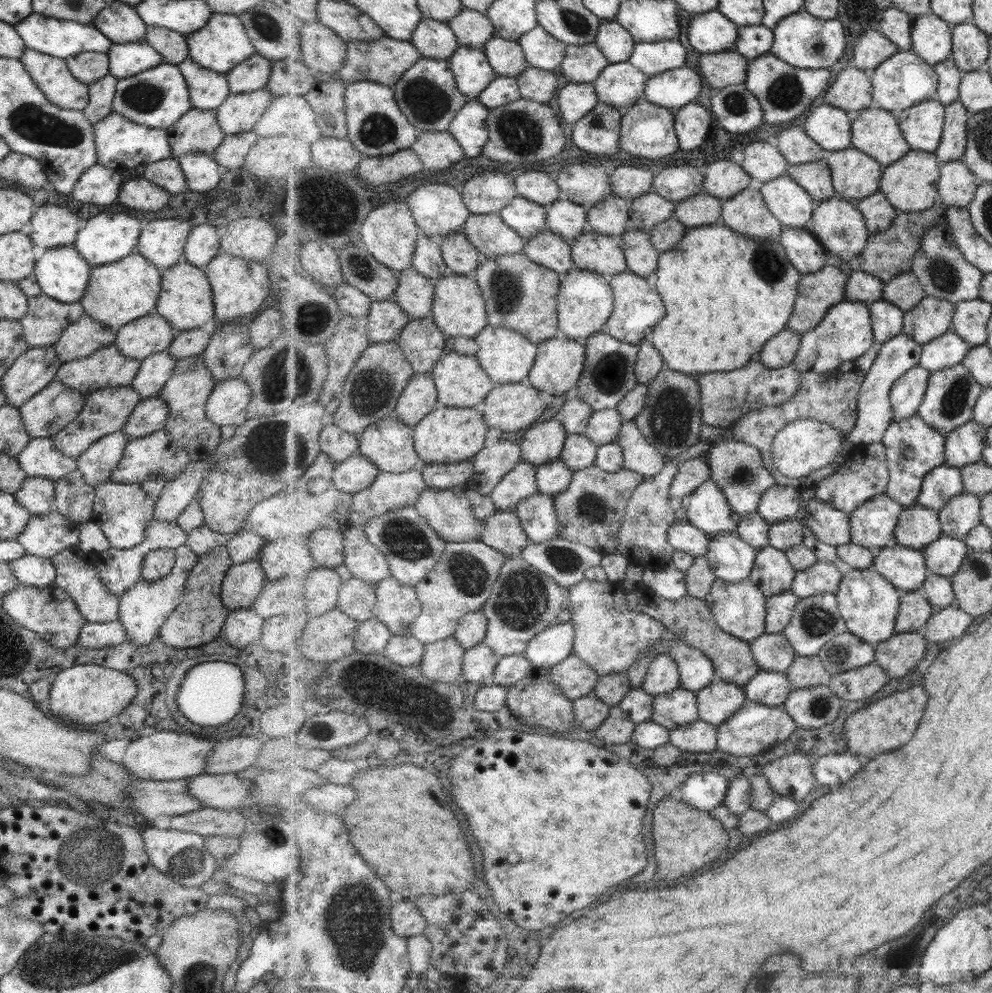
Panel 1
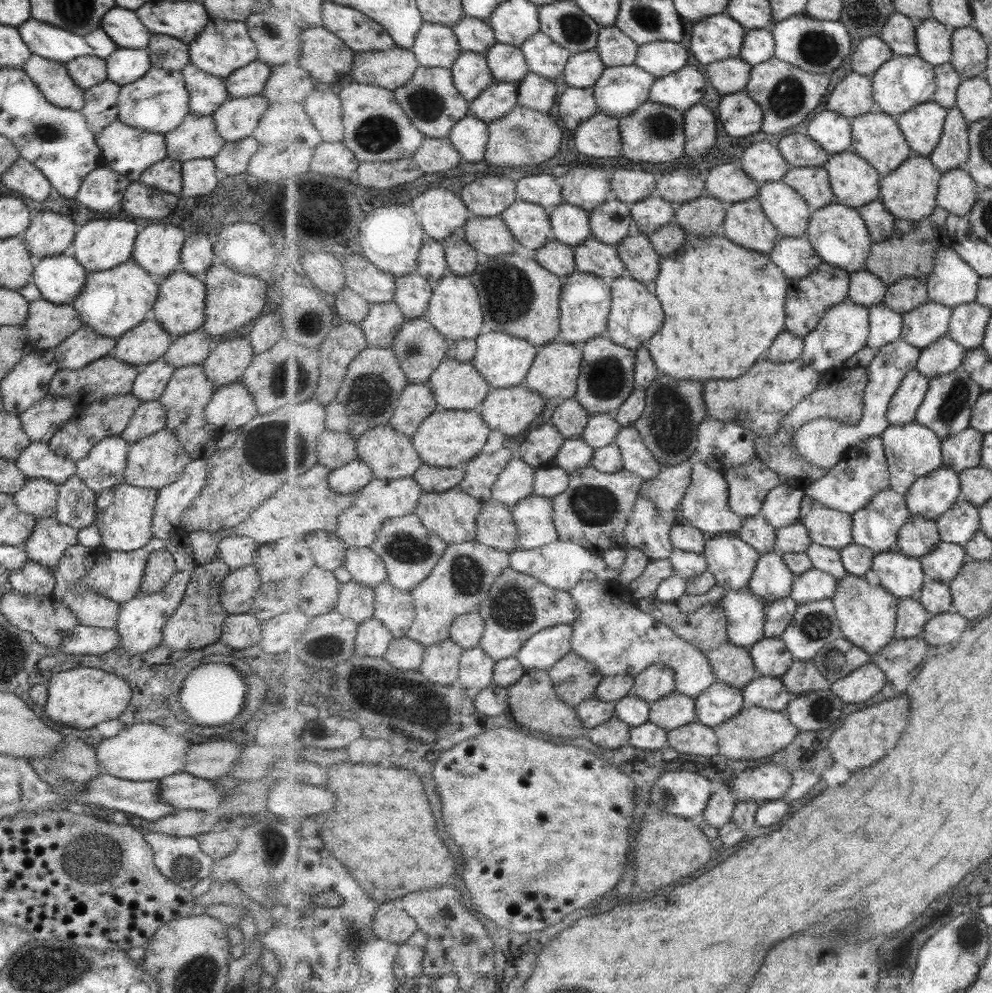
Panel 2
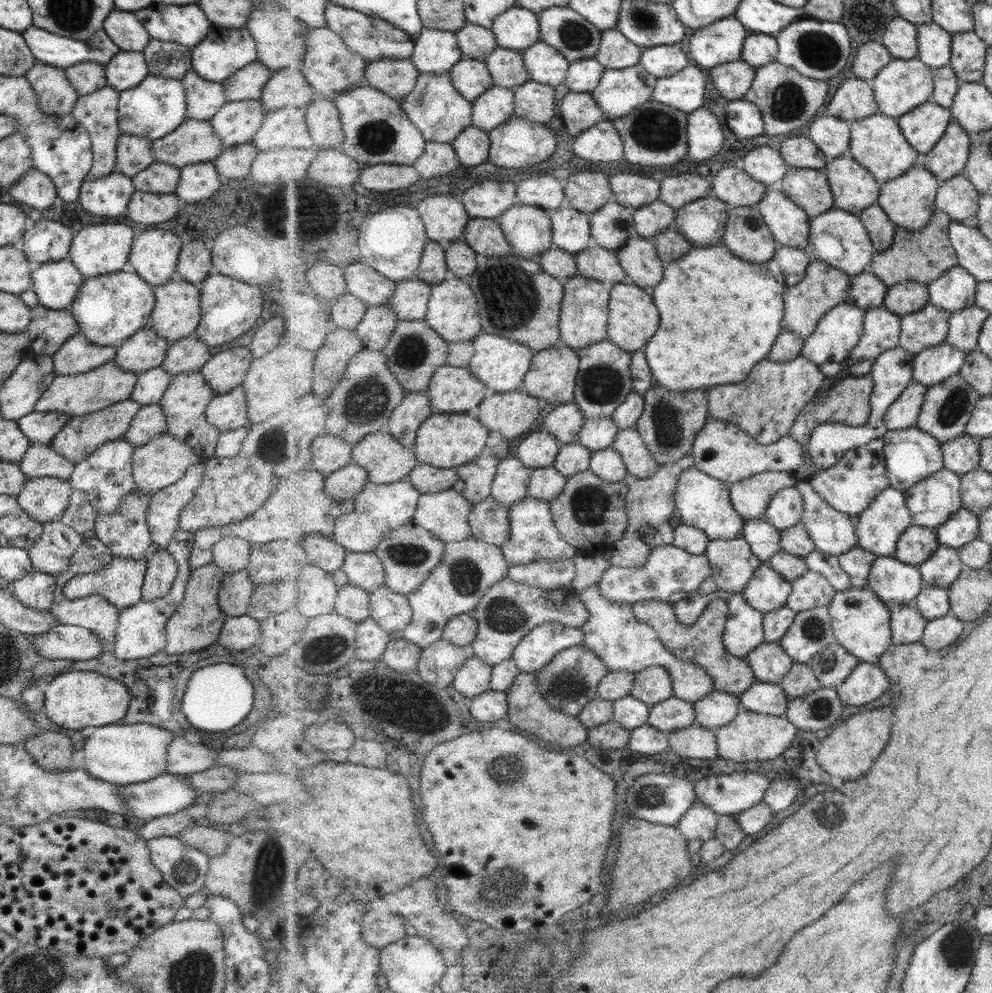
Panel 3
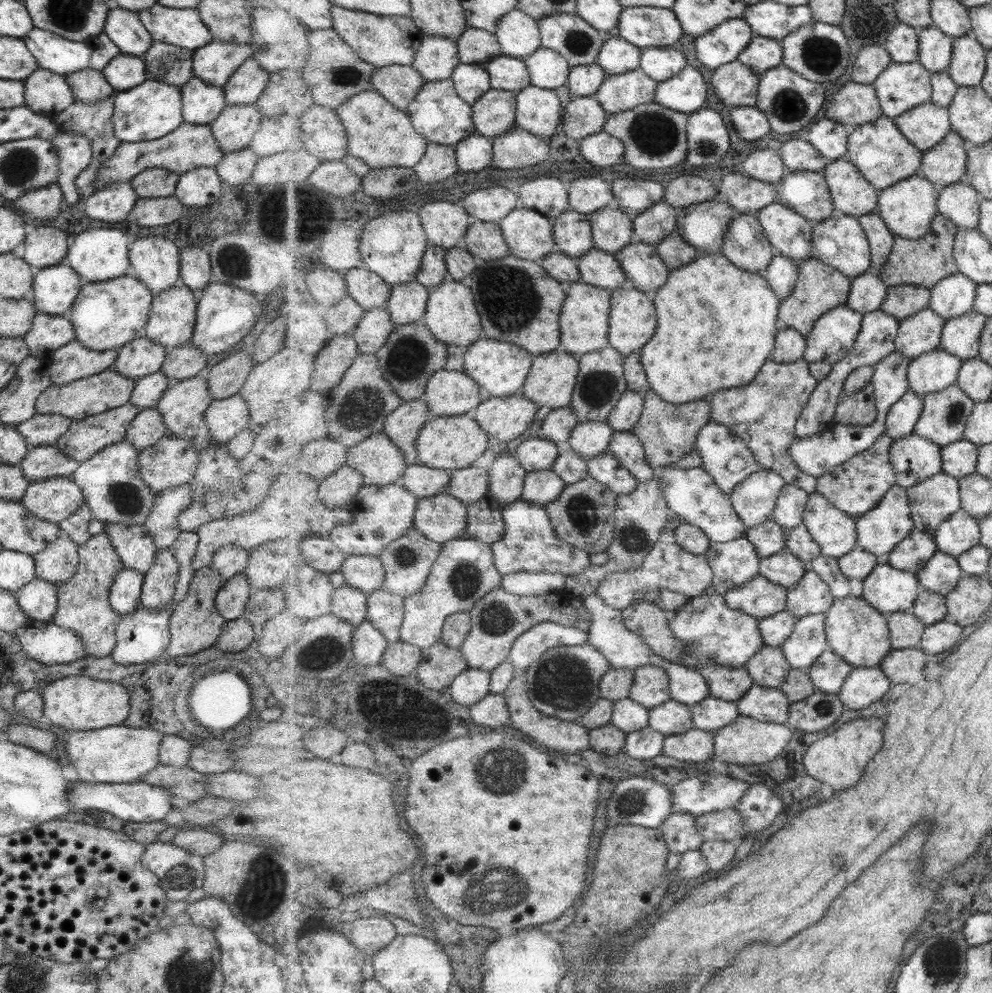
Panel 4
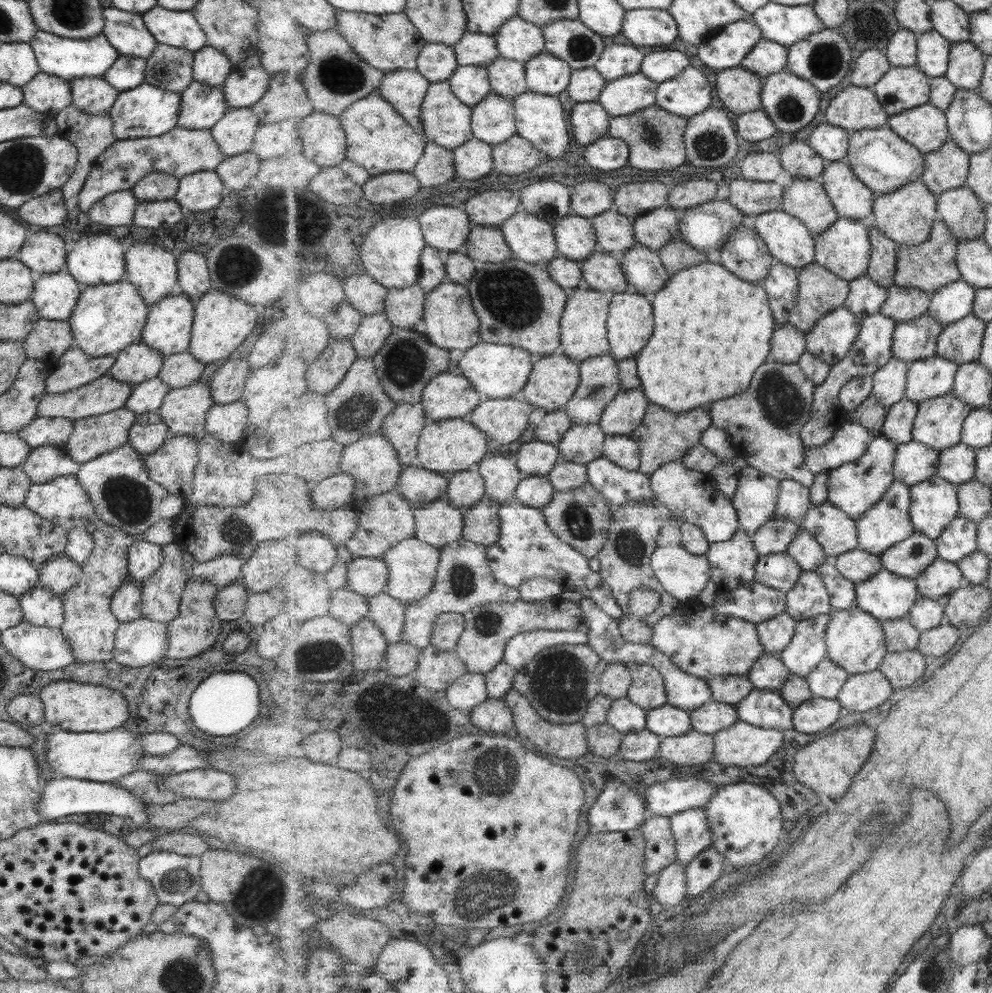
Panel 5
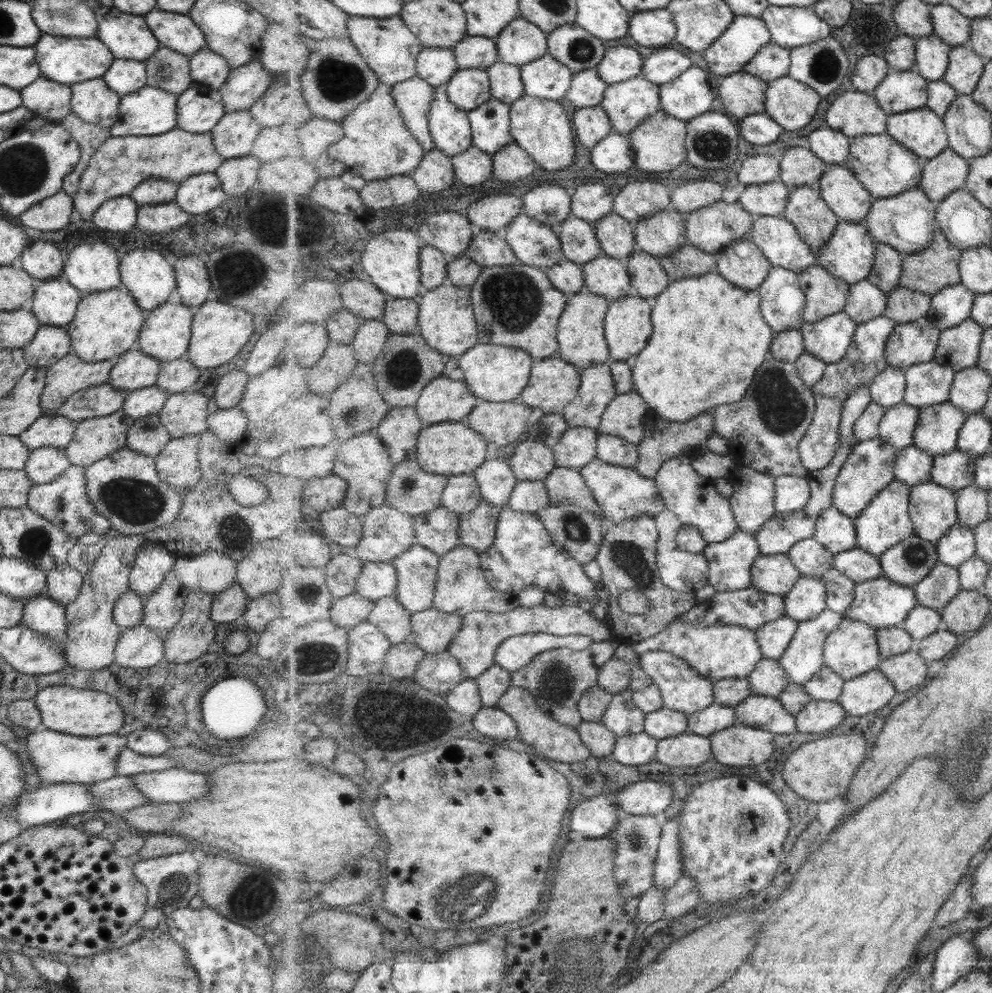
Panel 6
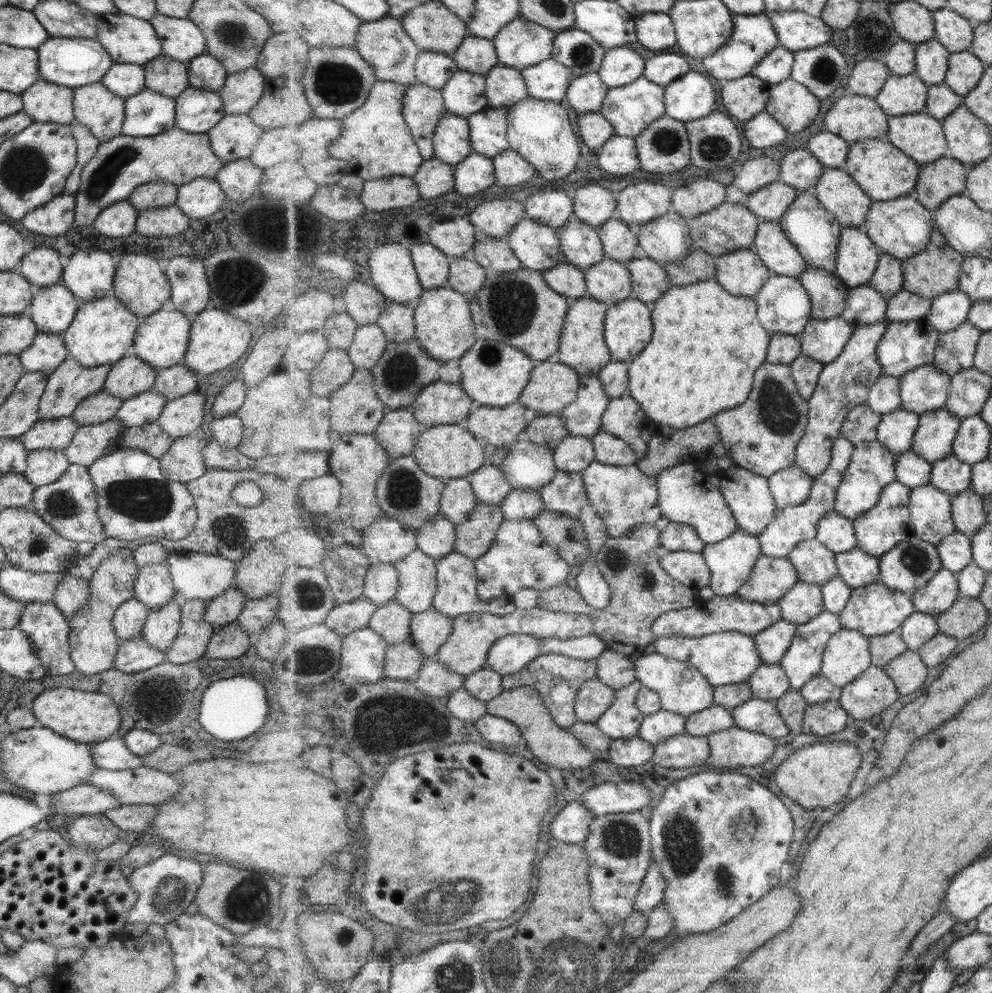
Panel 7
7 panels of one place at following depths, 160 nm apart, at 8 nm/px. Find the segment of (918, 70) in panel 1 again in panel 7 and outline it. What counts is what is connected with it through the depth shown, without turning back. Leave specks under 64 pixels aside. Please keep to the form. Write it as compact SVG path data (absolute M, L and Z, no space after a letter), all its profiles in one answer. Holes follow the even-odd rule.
M915 73L905 76L891 74L875 99L889 117L925 112L928 84Z

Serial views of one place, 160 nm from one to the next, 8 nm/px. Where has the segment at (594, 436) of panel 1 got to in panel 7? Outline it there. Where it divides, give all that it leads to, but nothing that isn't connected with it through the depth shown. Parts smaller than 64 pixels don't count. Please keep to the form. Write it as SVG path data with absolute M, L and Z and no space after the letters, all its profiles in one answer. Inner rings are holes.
M567 436L555 449L554 460L558 470L582 472L596 461L592 438Z

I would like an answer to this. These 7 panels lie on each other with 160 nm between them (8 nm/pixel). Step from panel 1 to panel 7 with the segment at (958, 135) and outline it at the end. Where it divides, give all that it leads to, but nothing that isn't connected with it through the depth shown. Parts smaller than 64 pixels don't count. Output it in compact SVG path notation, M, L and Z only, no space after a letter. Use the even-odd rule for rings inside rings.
M951 155L922 165L914 195L935 212L947 199L968 188L969 166Z

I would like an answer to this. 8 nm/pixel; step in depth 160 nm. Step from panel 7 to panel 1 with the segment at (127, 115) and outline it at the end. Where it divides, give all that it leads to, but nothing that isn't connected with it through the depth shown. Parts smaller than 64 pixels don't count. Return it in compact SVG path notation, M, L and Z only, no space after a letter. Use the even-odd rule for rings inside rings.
M159 63L157 66L116 82L112 111L129 122L151 129L167 129L181 118L192 106L188 88L176 65Z

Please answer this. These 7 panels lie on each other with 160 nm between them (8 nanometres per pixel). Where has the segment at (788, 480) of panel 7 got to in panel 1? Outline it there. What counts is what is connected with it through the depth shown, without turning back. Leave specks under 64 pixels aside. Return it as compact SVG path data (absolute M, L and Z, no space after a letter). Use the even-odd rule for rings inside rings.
M775 483L761 499L758 512L770 525L791 518L799 518L802 492L792 486Z

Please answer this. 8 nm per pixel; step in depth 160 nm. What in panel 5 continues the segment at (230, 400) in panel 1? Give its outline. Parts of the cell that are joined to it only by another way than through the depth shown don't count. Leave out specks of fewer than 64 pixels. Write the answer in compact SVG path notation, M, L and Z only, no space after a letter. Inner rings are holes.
M240 401L227 405L214 405L207 411L204 428L206 435L215 436L225 443L238 441L248 424L248 411Z

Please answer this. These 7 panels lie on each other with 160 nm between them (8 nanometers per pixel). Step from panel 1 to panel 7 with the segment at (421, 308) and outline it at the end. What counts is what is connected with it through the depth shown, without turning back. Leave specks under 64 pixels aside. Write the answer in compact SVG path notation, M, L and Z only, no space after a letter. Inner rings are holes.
M389 300L377 323L390 342L409 342L416 336L415 305Z

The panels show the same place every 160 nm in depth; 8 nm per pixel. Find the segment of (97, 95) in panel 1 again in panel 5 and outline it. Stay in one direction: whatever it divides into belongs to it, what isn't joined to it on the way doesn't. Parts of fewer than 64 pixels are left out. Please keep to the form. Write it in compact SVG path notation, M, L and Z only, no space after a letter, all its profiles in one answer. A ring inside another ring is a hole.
M72 104L62 108L54 117L56 122L56 134L68 140L73 146L76 146L78 152L74 171L68 176L68 179L60 188L62 198L67 199L75 196L83 188L83 183L88 172L94 164L94 160L103 152L111 143L115 142L116 138L112 135L112 122L107 112L91 116L85 114Z

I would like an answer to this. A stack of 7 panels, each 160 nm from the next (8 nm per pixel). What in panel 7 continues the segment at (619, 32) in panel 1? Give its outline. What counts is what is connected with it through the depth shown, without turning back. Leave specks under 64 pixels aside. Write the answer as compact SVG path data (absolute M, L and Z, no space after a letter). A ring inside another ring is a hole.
M627 47L608 49L601 65L601 80L609 88L625 87L644 76L647 60Z

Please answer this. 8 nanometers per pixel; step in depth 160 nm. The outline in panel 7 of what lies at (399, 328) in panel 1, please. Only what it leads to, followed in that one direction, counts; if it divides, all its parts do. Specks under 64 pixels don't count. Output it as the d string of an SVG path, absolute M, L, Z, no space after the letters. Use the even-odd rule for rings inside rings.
M378 323L360 325L347 351L357 368L372 370L380 362L388 343L388 337Z

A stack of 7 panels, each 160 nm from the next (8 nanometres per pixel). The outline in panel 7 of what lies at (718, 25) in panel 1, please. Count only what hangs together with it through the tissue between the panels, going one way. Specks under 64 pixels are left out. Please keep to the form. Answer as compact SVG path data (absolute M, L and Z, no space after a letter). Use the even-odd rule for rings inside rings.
M767 12L758 15L734 14L734 23L735 31L731 39L715 54L703 59L706 70L721 83L751 74L769 52L781 45L772 18Z

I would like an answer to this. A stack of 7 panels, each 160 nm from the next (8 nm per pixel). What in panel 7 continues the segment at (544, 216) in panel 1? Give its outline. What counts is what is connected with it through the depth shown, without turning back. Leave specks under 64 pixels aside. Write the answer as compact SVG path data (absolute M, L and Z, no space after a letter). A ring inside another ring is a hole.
M528 216L506 239L525 269L546 271L568 262L560 247L559 231Z

